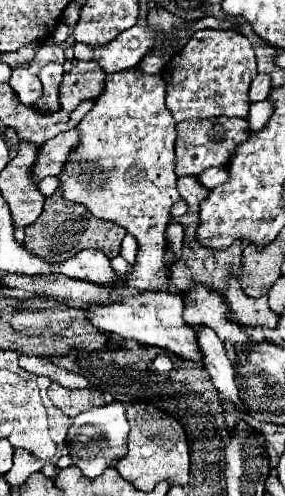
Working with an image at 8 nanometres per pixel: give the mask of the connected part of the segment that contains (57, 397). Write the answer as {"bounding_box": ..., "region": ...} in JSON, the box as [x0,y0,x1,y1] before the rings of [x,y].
{"bounding_box":[49,382,105,416],"region":[[[51,382],[49,386],[49,398],[51,402],[61,408],[67,416],[77,416],[85,410],[91,410],[93,406],[105,404],[103,392],[97,388],[81,388],[81,390],[71,390],[71,388],[61,388],[61,384]]]}

